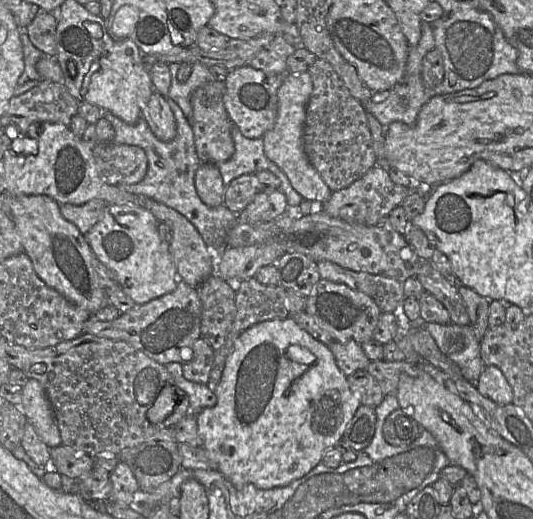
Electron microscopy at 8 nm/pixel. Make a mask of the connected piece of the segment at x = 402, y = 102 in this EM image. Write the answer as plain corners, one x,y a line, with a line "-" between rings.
422,22
420,41
409,50
405,75
402,81
389,90
373,93
370,99
365,103
364,106
366,110
369,111
383,127
384,136
386,128
393,122
415,124
422,106
432,97
436,96
433,89
425,89
422,87
421,77
423,58
434,48
435,40
431,24

